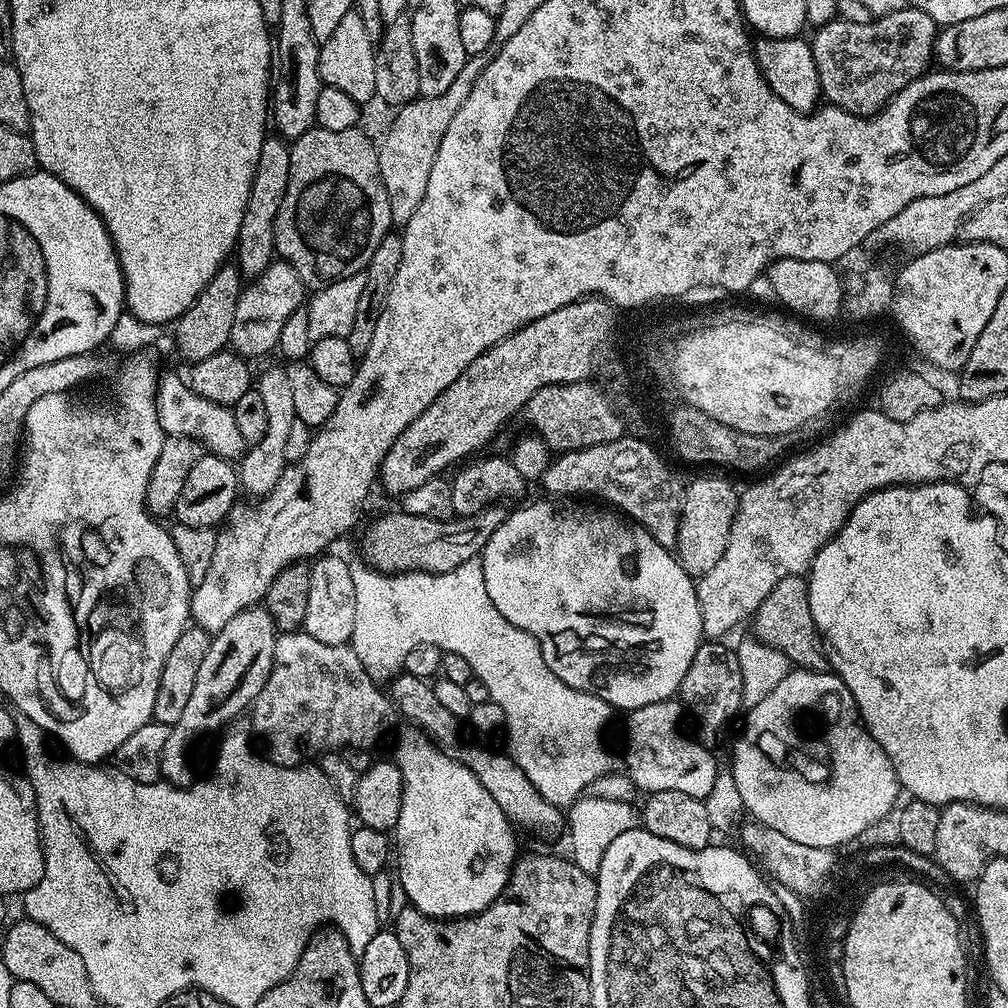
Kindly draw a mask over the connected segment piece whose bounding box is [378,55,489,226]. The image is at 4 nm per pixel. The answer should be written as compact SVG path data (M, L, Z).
M487 55L469 56L468 61L462 66L462 70L458 70L458 78L454 78L453 84L446 89L446 94L420 96L395 109L396 117L393 118L392 125L389 126L388 133L384 136L384 141L379 141L378 144L380 177L390 202L393 225L407 224L410 214L414 214L414 210L418 210L418 206L426 194L426 182L430 182L430 166L434 166L434 154L438 154L438 146L442 146L442 134L446 134L446 126L450 126L454 114L458 114L458 110L462 110L462 102L466 102L466 94L470 94L474 82L480 77L484 67L488 65L488 61Z

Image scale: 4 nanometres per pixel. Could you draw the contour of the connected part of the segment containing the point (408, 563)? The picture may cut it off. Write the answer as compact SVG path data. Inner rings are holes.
M500 506L483 508L473 516L456 516L446 520L435 520L403 510L388 512L381 520L376 521L368 532L368 545L364 552L367 563L378 572L395 574L414 572L417 569L425 572L452 572L462 562L477 559L483 553L490 534L502 526L505 509Z

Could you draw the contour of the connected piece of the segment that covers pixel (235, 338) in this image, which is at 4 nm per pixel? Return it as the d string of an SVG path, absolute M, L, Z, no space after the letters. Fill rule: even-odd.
M279 258L273 259L268 269L249 284L252 285L249 288L247 285L241 291L230 341L231 351L245 358L264 356L271 348L273 351L280 343L282 326L286 326L286 318L290 318L290 314L294 314L294 310L300 308L306 300L305 286L294 266Z

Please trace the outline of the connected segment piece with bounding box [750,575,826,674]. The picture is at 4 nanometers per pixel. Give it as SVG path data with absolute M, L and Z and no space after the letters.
M803 575L782 578L782 582L778 582L778 586L770 590L770 594L766 594L766 598L751 617L751 624L756 631L755 639L784 654L789 665L812 674L825 671L826 652L818 639L814 620L810 614L808 581Z

